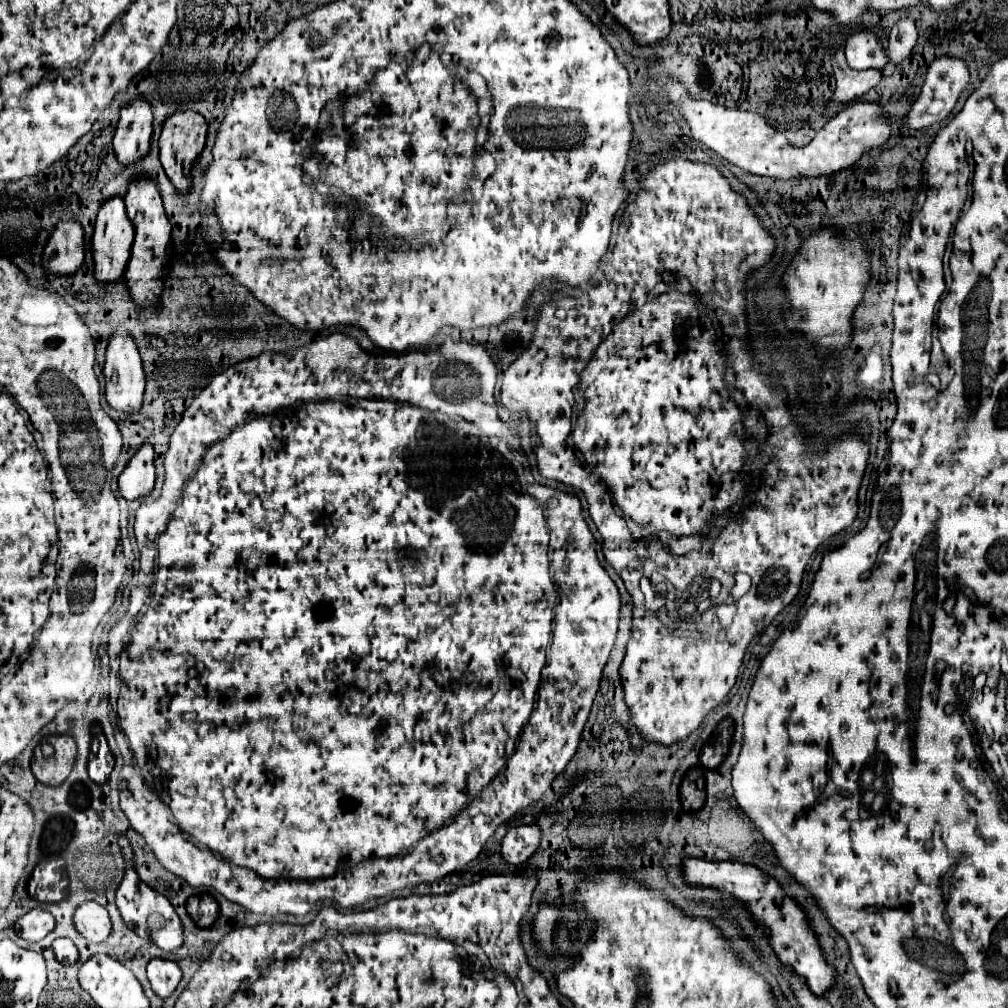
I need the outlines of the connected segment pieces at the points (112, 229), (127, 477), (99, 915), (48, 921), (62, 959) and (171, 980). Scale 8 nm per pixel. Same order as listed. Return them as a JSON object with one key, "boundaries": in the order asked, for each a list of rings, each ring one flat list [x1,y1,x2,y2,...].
{"boundaries":[[[111,197,111,201,105,201,99,209,95,231,91,237,91,251,95,259,95,277,101,281,113,281,119,279,125,273,127,261,131,257,131,245,133,245,133,225,127,217,127,209,123,205,121,197]],[[143,443,135,455,127,461,119,475,119,493,125,499,137,499,149,495,155,485,155,451,151,443]],[[87,901,75,909,73,925,91,943,101,943,111,933,111,921,107,909,95,901]],[[33,909,29,913,25,913,23,917,17,919,17,927,19,927,19,937,25,939,25,941,41,941,43,937,47,937,53,927,55,927,55,921,51,917,51,913,47,911,41,911,41,909]],[[55,939,53,941,53,953,55,953,55,959,61,963,61,965,71,965,77,961,79,953,77,953,77,947,71,939]],[[151,959,147,965,147,979,151,983,151,989,159,997,169,997,177,983,181,981,181,969,175,961,169,959]]]}

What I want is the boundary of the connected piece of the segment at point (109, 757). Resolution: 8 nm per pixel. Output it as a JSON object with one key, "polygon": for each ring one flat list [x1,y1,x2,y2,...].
{"polygon":[[91,723,91,745,89,745,89,777,95,783,105,783,113,769,113,753,107,745,105,733,99,723]]}

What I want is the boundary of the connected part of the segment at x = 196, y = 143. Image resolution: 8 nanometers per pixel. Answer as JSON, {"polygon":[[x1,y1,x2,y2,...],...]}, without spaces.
{"polygon":[[185,109,185,111,177,111,171,117,165,119,163,123,163,131,159,137,159,151,161,151,161,165,167,173,167,177,175,183,177,191,181,195,185,195,191,187,191,177,189,177,189,169,195,161,195,157,203,151,205,145,205,135,207,135,207,121,203,115]]}

